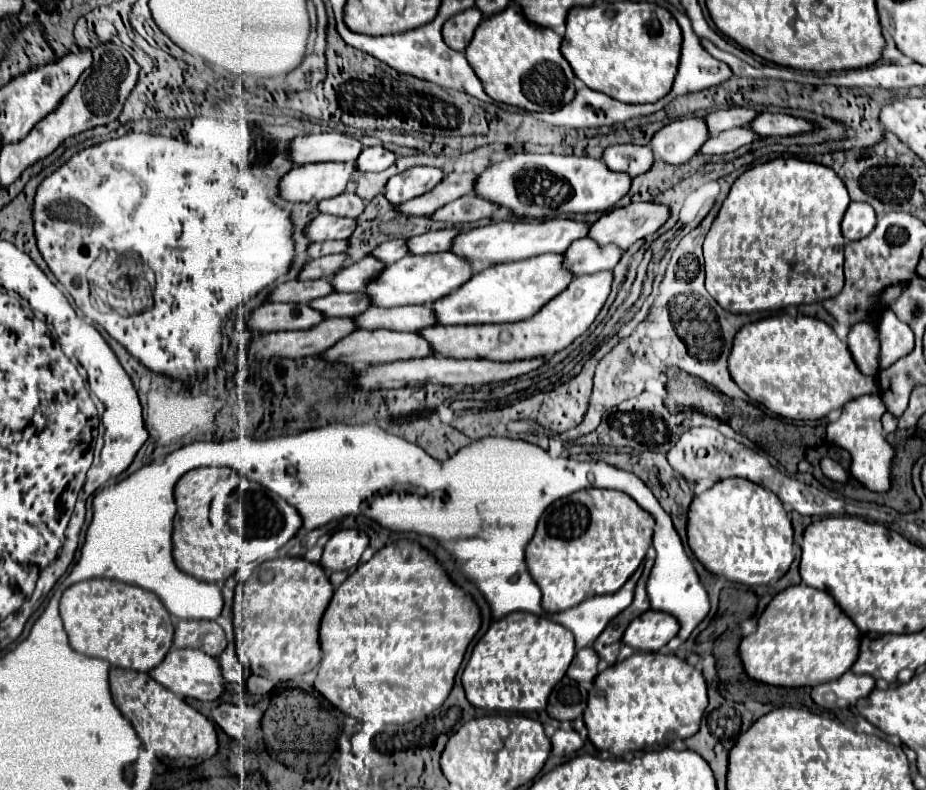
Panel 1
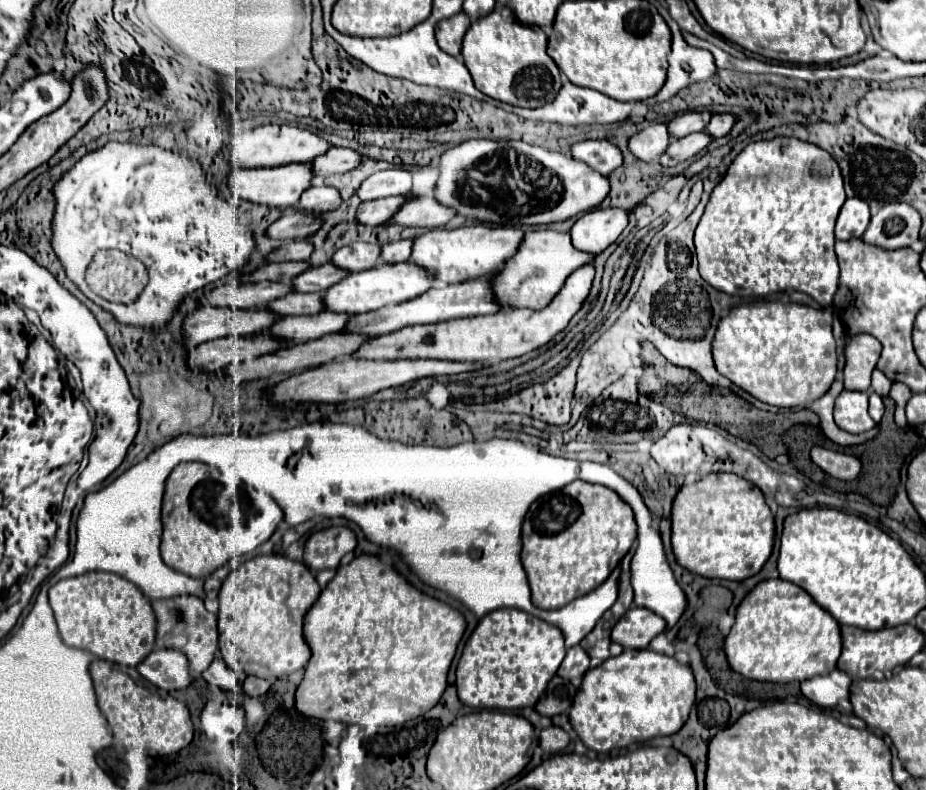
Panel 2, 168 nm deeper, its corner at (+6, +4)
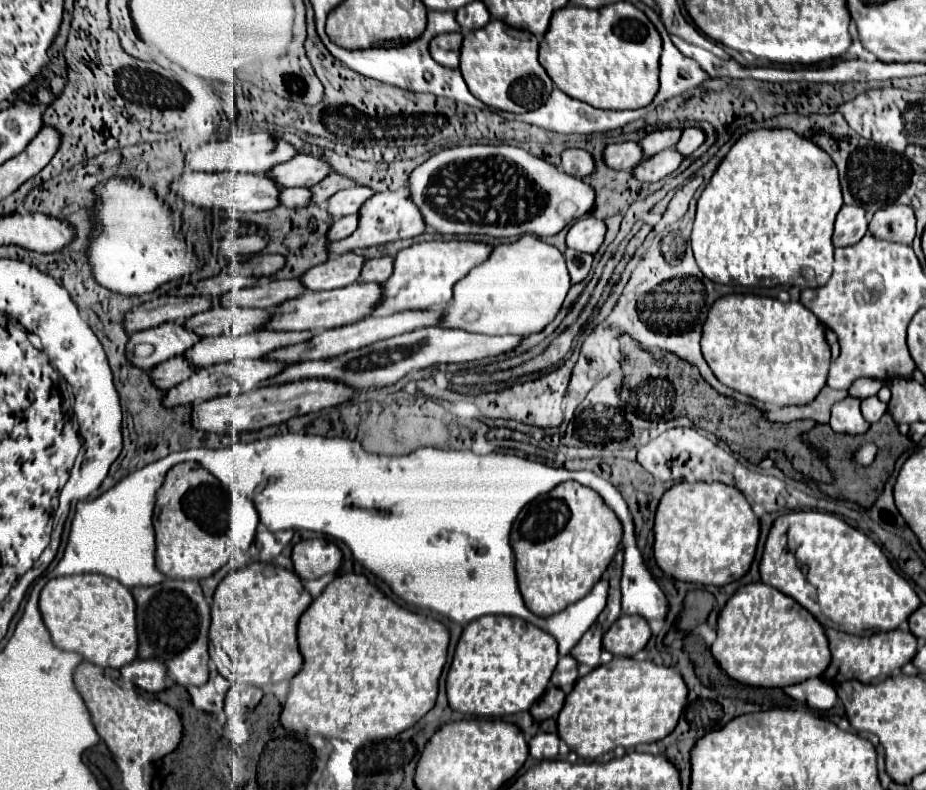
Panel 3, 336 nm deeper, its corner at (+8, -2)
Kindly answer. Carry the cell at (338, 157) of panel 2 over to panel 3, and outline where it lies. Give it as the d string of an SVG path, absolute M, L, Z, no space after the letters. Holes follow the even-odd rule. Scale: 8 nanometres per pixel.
M297 155L287 163L273 167L267 175L273 177L281 187L313 187L331 175L329 163L311 155Z

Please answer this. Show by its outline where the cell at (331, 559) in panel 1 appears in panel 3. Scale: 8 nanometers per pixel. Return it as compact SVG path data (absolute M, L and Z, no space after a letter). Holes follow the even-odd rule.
M307 539L293 547L291 559L301 579L319 579L339 569L343 553L329 539Z

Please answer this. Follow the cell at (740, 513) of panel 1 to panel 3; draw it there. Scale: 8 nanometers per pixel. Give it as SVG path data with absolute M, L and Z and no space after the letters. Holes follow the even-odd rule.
M677 483L663 497L655 515L655 559L673 579L723 587L741 579L757 553L761 523L747 497L723 483Z

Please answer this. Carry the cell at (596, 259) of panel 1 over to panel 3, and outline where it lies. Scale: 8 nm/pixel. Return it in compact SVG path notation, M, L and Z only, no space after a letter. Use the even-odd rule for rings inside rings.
M525 235L513 243L497 245L491 257L461 279L453 289L453 303L443 313L441 327L477 331L483 335L531 335L539 333L559 313L569 291L569 271L563 253Z

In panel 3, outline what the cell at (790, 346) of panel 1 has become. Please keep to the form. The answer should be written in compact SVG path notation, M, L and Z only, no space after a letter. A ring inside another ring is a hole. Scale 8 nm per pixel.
M727 295L715 301L703 325L701 351L723 385L781 407L811 403L825 387L831 363L825 327L807 307L757 295Z

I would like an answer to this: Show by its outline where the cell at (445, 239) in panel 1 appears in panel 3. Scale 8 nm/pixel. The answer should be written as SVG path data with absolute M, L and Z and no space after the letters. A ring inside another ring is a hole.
M383 255L383 257L377 257L377 259L367 259L365 261L359 281L385 283L385 279L389 279L391 273L393 273L393 257Z

